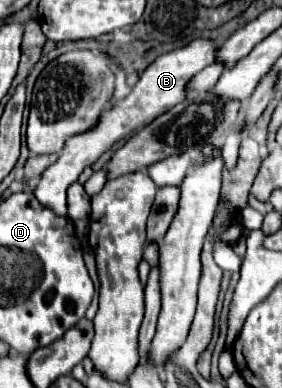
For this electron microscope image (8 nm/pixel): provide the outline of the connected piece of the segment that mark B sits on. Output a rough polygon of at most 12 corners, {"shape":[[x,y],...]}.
{"shape":[[219,43],[159,55],[95,129],[67,141],[33,191],[67,215],[67,189],[115,141],[187,99]]}

